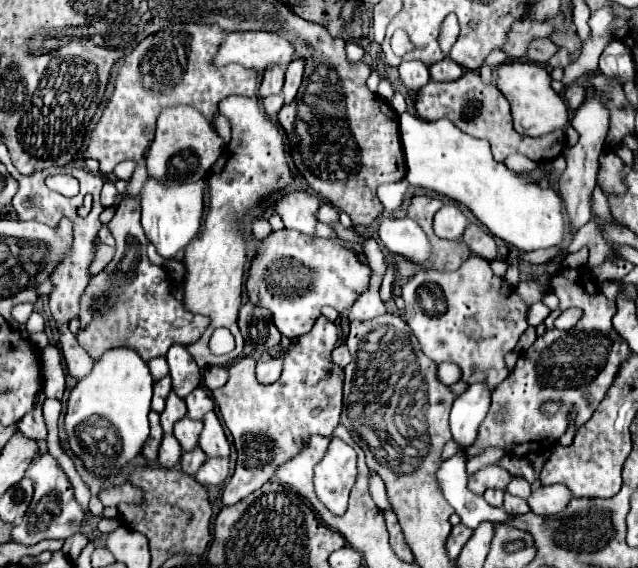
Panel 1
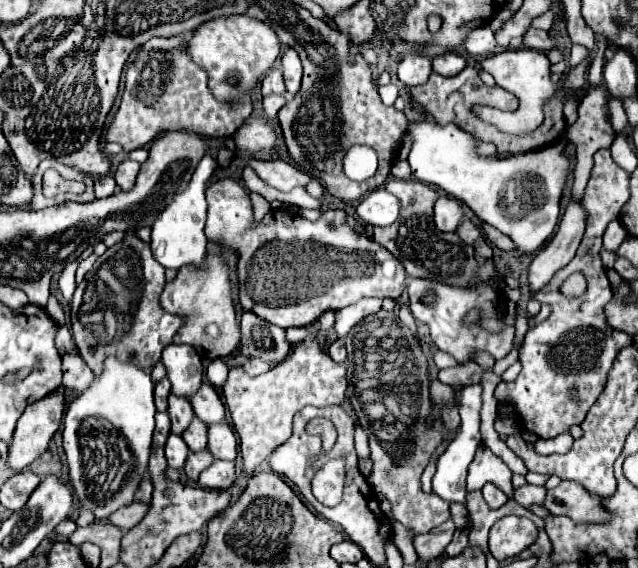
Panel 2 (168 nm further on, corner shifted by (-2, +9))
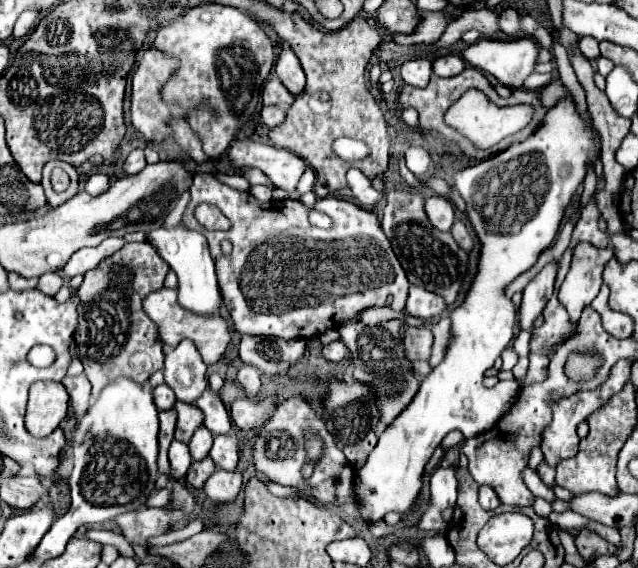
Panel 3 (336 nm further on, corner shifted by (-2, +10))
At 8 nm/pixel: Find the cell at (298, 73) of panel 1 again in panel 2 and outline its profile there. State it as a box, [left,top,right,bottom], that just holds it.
[281,48,301,96]

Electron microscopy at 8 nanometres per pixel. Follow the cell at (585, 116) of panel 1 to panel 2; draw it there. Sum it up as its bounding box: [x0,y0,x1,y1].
[529,198,587,292]

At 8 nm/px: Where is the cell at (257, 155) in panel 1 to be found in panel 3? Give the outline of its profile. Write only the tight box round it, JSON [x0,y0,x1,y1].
[143,287,231,365]

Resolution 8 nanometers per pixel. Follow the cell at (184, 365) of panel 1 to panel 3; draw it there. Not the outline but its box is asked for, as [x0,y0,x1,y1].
[163,339,209,403]

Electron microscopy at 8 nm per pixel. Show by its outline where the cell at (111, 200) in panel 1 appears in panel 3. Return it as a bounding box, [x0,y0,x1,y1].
[85,173,109,197]

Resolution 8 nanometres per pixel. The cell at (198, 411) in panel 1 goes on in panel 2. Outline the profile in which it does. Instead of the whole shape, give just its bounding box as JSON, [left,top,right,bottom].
[189,382,225,424]

